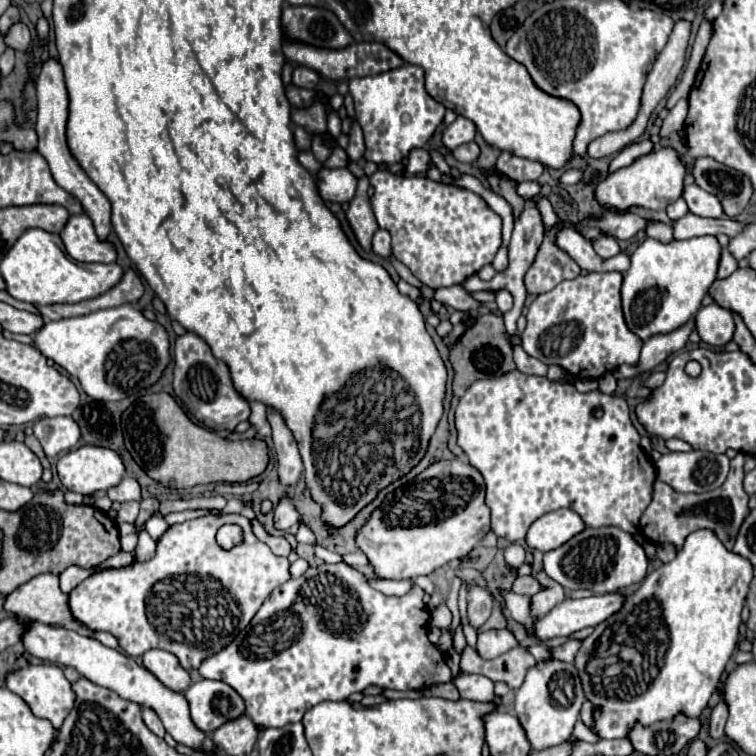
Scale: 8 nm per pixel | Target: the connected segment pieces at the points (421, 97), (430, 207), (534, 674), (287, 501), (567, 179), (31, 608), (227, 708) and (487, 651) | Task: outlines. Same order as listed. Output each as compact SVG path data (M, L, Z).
M400 66L396 70L350 80L350 94L356 106L356 120L364 130L366 162L398 164L414 148L422 148L444 118L444 106L424 90L424 70L420 66Z
M378 170L370 176L374 188L374 214L378 226L392 234L392 254L426 286L442 288L462 284L468 276L476 274L484 264L490 264L502 244L500 216L488 208L488 204L474 192L450 184L432 182L426 176L396 176L386 170Z
M548 658L530 668L522 686L514 694L514 712L532 744L532 750L544 750L570 740L584 698L586 696L574 662Z
M290 496L280 498L278 506L274 508L274 526L278 530L288 530L292 524L298 522L298 518L300 518L300 514L298 514L292 498Z
M577 169L565 170L559 179L562 185L574 185L581 181L583 181L583 175L582 172Z
M44 572L18 586L4 600L4 610L16 616L32 618L44 624L78 630L82 636L92 634L90 628L76 622L68 608L68 596L58 588L58 576Z
M200 680L184 692L192 722L206 734L244 714L244 700L226 682Z
M506 628L504 630L486 630L486 632L478 632L476 650L478 650L478 656L482 656L484 660L492 660L492 658L502 656L516 644L518 644L516 638Z

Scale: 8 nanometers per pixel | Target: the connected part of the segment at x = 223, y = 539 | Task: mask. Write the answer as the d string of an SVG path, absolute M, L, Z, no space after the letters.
M224 524L216 532L216 540L218 540L220 548L230 550L230 548L242 544L242 528L238 528L236 524Z

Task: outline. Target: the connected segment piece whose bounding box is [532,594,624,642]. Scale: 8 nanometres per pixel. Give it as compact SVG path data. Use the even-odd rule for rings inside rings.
M600 594L582 600L564 600L548 614L532 624L532 638L546 642L552 638L568 638L582 628L594 628L622 608L624 598L618 594Z

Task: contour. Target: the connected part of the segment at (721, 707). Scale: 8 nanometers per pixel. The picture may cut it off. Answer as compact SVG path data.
M718 702L714 708L712 708L712 716L710 716L710 736L712 738L722 738L724 736L724 724L726 724L726 718L728 718L728 708L724 702Z

